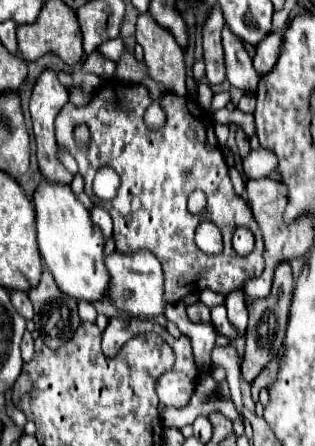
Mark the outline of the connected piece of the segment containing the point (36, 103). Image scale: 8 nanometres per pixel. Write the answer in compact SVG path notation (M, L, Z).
M44 69L40 73L40 77L36 79L36 85L34 85L34 91L32 91L30 115L32 115L32 131L34 131L34 137L36 137L36 155L38 155L40 171L44 173L44 177L48 181L56 181L56 183L72 183L72 179L74 179L56 155L58 153L58 143L56 143L56 137L54 137L54 119L62 111L62 107L68 103L68 99L70 99L70 93L58 81L58 75L52 69Z

